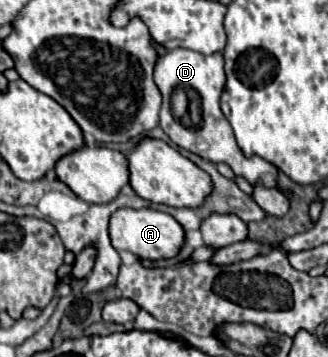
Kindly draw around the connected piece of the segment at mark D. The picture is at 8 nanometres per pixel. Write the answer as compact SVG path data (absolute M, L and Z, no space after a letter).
M173 49L157 61L155 83L163 93L161 129L169 135L169 139L177 147L187 149L215 165L227 163L235 171L235 175L247 179L251 185L263 185L263 187L277 185L277 173L279 173L277 167L259 157L247 159L239 151L231 125L219 109L219 97L225 85L221 53L201 55L191 49Z

